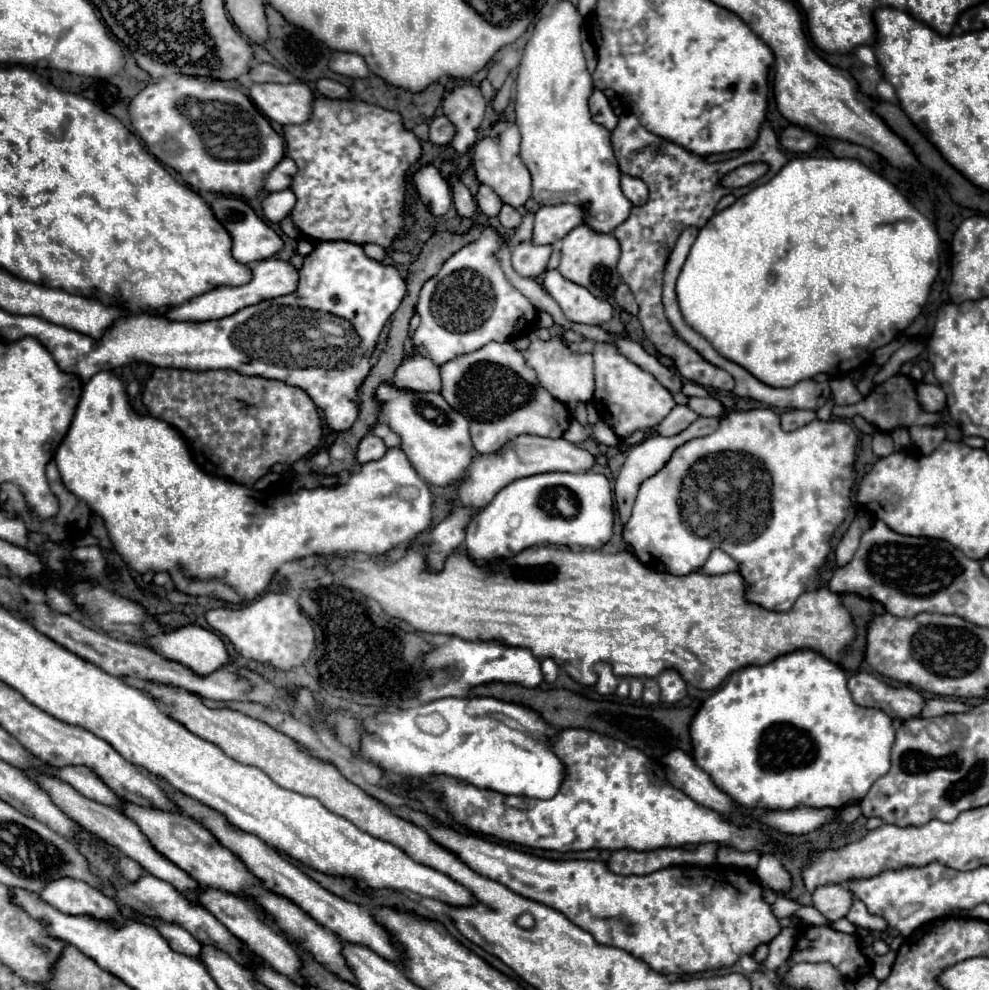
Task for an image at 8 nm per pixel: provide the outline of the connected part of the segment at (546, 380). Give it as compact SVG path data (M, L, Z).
M536 330L530 334L530 348L524 350L524 358L528 366L532 366L538 372L540 384L560 402L564 402L570 412L574 412L576 402L588 402L594 394L594 366L592 366L592 354L572 354L568 346L560 338L552 338L548 342L542 342L536 338Z

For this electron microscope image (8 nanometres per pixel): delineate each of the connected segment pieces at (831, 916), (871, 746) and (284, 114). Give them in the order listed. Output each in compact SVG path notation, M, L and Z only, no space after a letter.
M826 884L820 886L814 894L814 908L826 918L826 920L840 920L848 914L854 902L854 894L844 884Z
M794 650L790 654L782 654L780 658L764 664L764 666L746 666L738 672L734 672L730 676L730 680L716 690L712 696L708 696L700 710L696 712L692 724L690 724L690 736L692 736L692 746L694 746L694 762L712 776L714 784L724 790L726 794L730 794L734 798L736 804L740 804L742 808L796 808L796 806L814 806L814 808L844 808L850 804L858 804L866 792L870 790L870 786L884 776L890 770L890 750L894 744L894 720L888 718L888 714L884 714L882 710L876 708L862 708L858 704L852 702L852 696L846 688L846 672L840 664L830 662L828 658L824 658L822 654L814 652L814 650Z
M304 82L254 84L250 88L250 98L266 118L282 126L304 124L312 116L314 92Z

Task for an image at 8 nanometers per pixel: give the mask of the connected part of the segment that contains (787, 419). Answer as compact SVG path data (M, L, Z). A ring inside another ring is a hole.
M788 410L784 414L780 414L780 422L782 422L782 428L786 432L790 430L796 430L808 422L816 420L816 412L814 410Z

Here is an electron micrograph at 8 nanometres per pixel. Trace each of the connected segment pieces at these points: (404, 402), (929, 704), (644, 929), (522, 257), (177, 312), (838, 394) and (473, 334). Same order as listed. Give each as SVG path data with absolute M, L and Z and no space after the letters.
M382 384L376 398L382 402L384 422L402 438L402 450L428 484L450 486L466 474L474 456L468 420L452 410L440 394L396 390L392 384Z
M930 698L926 700L924 704L924 710L922 710L922 718L932 718L932 716L942 716L942 714L948 714L948 712L966 712L970 710L970 706L962 704L962 702L956 702L956 700L942 700L942 698Z
M400 806L400 810L402 810L402 816L404 816L406 820L410 820L412 824L420 826L422 830L426 830L428 836L430 836L438 846L442 846L442 848L450 850L452 854L456 854L456 856L458 856L468 868L472 868L474 872L478 872L478 874L482 874L482 876L486 876L486 878L490 878L490 880L496 880L496 882L504 884L506 888L510 888L512 892L516 892L516 894L520 894L520 896L524 896L524 898L536 900L536 902L540 902L540 904L546 904L546 906L550 906L550 908L562 912L570 922L574 922L574 924L580 926L582 930L590 932L598 944L622 948L622 950L634 954L636 958L644 960L652 970L662 972L662 974L676 974L678 970L680 970L682 974L694 974L694 972L702 972L702 970L708 970L708 968L714 968L714 966L732 966L734 962L740 960L740 956L752 954L754 948L756 948L758 944L768 944L768 942L774 940L774 936L778 936L780 930L782 930L778 918L776 918L776 916L772 914L772 910L770 910L770 904L766 904L764 898L762 898L762 888L760 888L756 882L752 882L750 876L746 876L744 872L738 872L738 870L728 870L728 868L712 870L710 866L708 866L708 868L698 868L698 866L670 866L670 868L664 868L664 870L646 874L646 876L618 876L618 874L610 872L610 870L606 868L604 862L592 862L592 860L552 862L552 860L542 860L542 858L536 858L536 856L530 856L530 854L512 850L512 848L508 848L508 846L504 846L504 844L488 842L488 840L484 840L484 838L480 838L480 836L474 836L474 834L460 834L460 832L456 832L454 828L444 826L444 824L438 822L434 816L428 816L428 814L420 812L420 810L412 810L412 808L408 808L408 806Z
M520 242L512 246L512 266L520 276L536 278L546 270L552 246L536 246L534 242Z
M268 258L268 260L262 260L262 262L252 262L250 264L250 270L254 274L254 278L244 284L244 286L220 286L220 288L214 288L202 296L196 296L188 302L184 302L182 306L174 306L170 308L164 316L168 320L190 320L190 322L204 322L204 320L220 320L224 316L232 316L236 314L238 310L246 308L246 306L252 306L256 302L262 302L262 300L268 300L268 298L278 298L278 296L284 296L284 294L292 294L298 286L298 268L292 266L290 262L286 260L280 260L280 258Z
M850 378L832 380L830 386L832 386L832 394L834 394L836 404L856 404L856 402L862 400L860 392L856 390L856 386L852 384Z
M486 226L476 242L452 254L440 272L422 286L416 304L422 322L412 336L412 344L428 354L432 362L444 364L460 354L474 352L492 340L510 342L520 336L526 326L528 332L536 328L536 308L508 282L508 278L504 278L504 272L500 270L496 254L500 252L502 240L506 238L496 228Z

